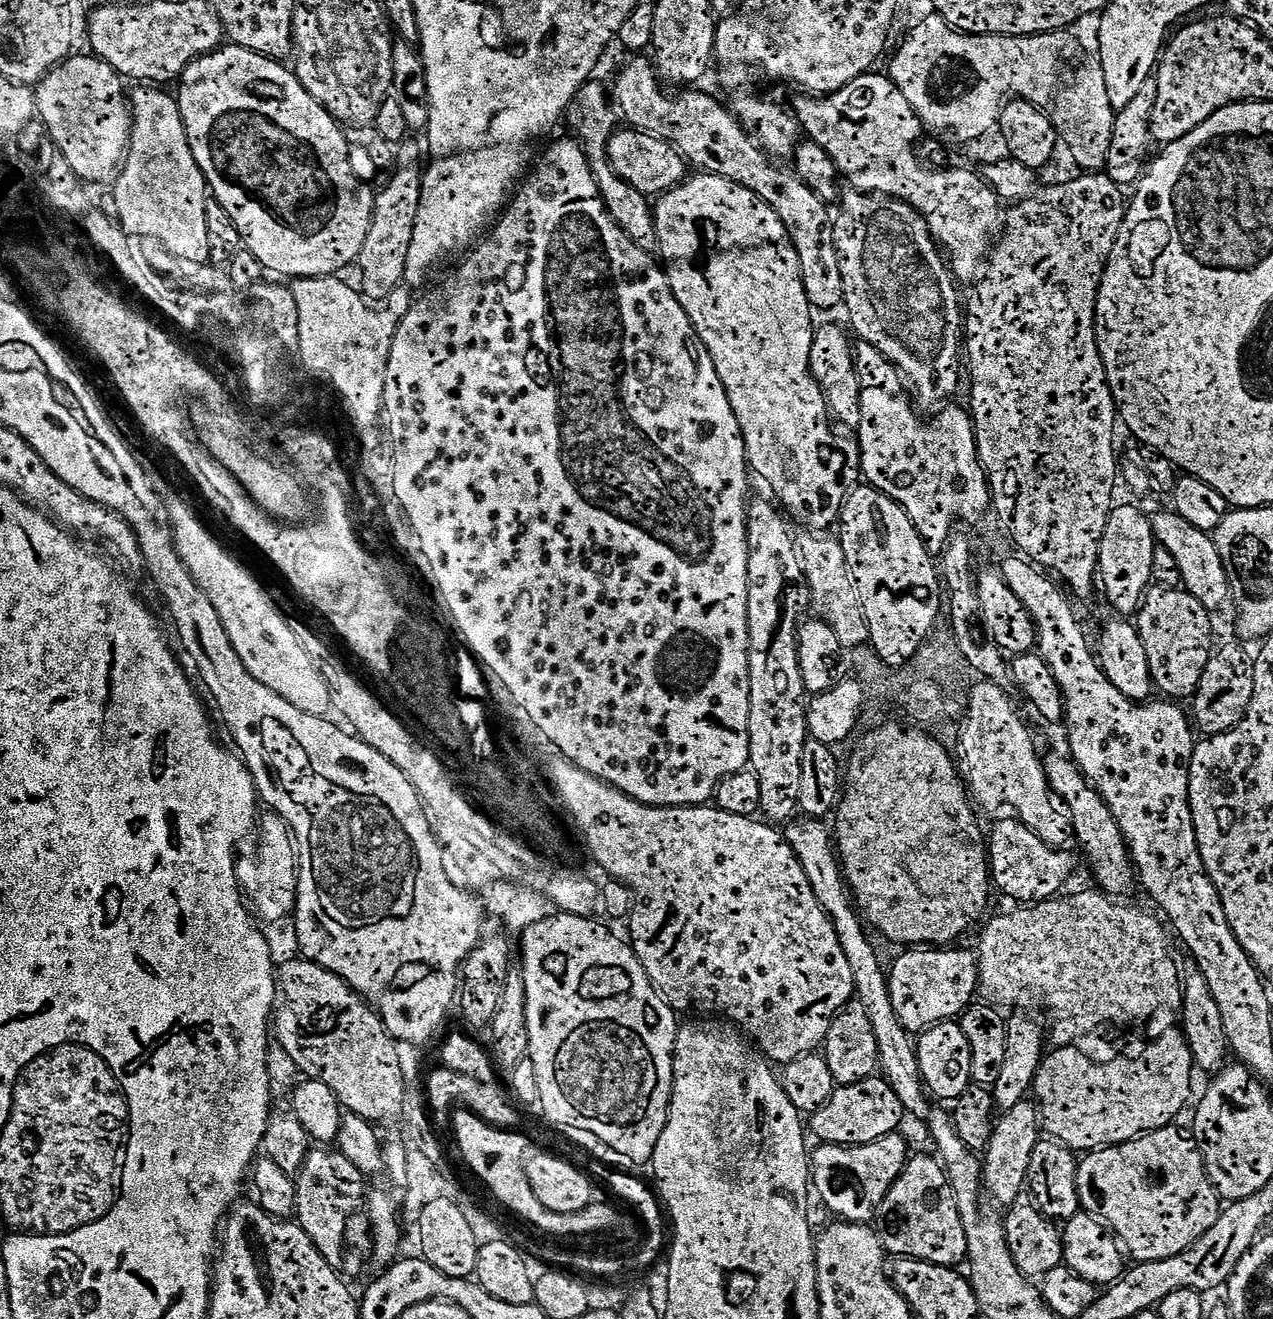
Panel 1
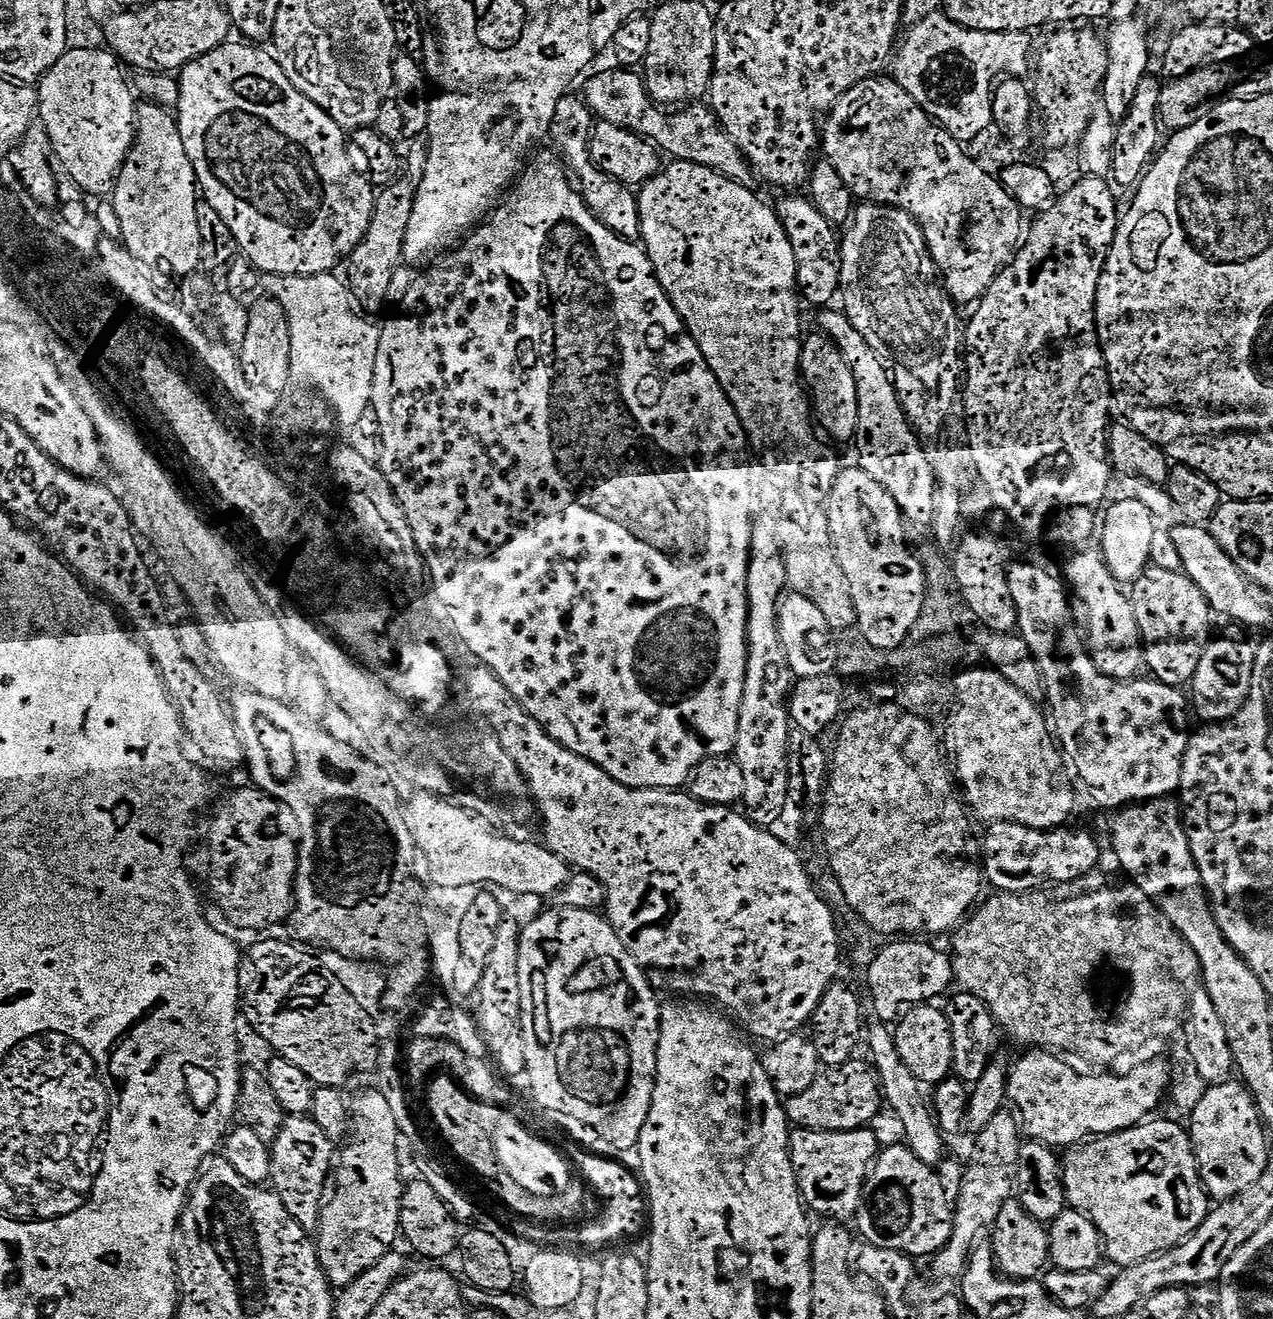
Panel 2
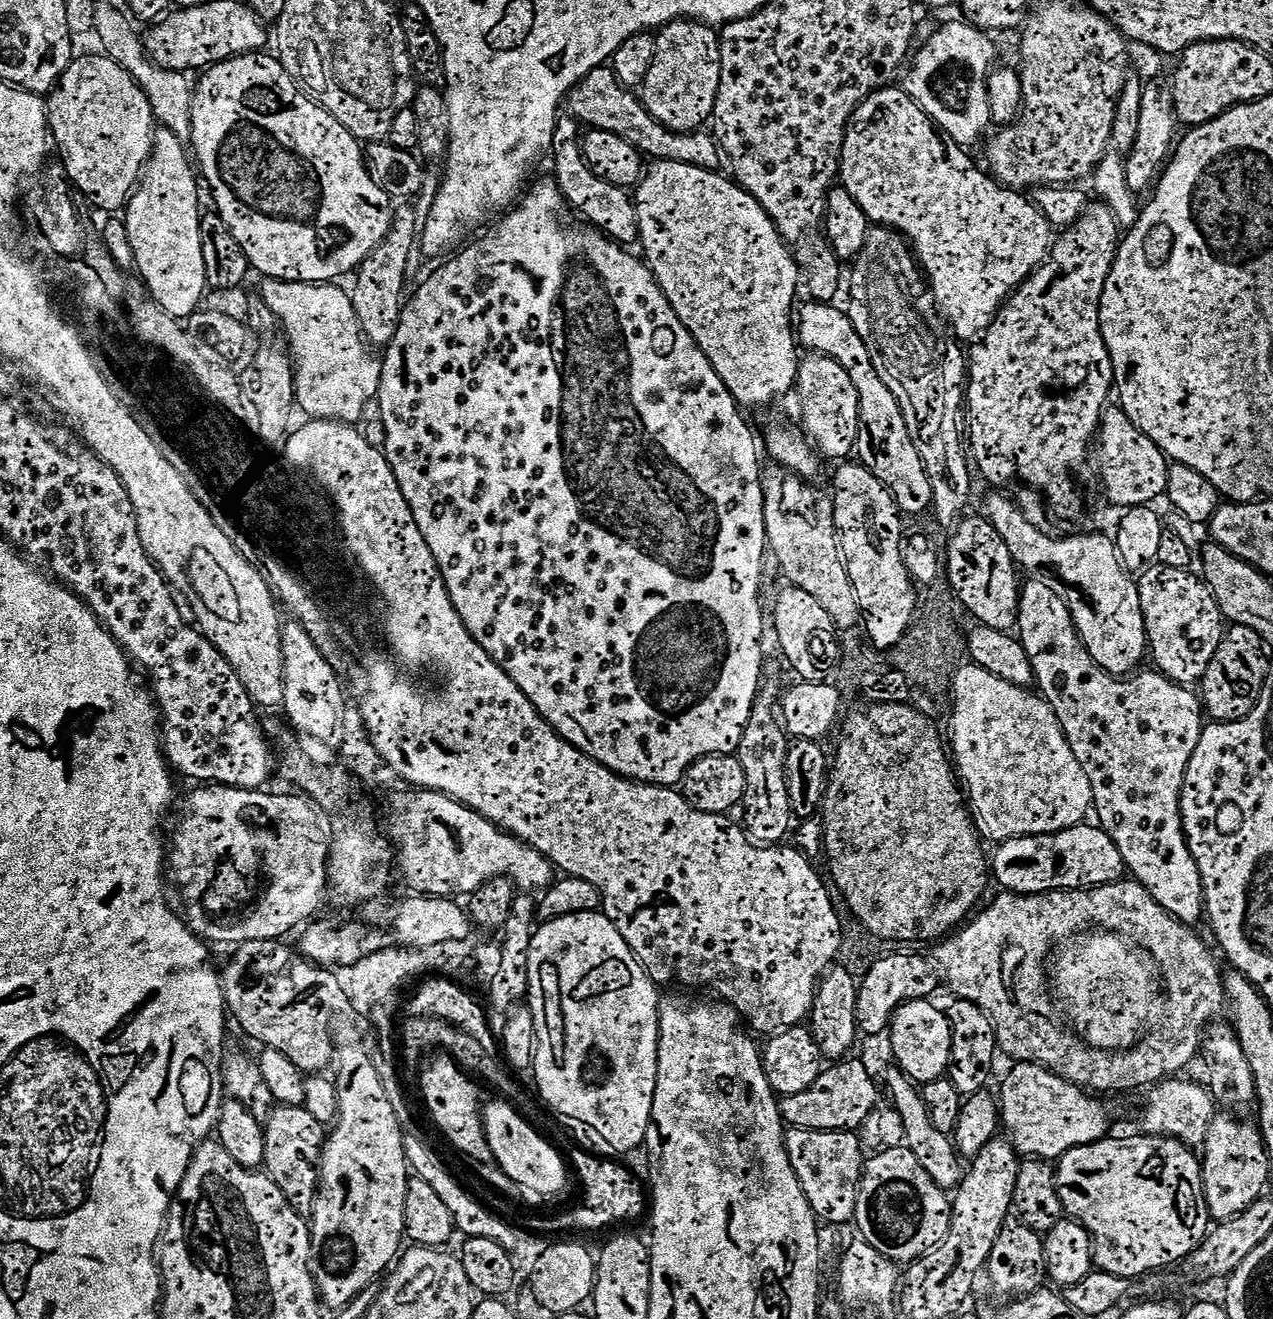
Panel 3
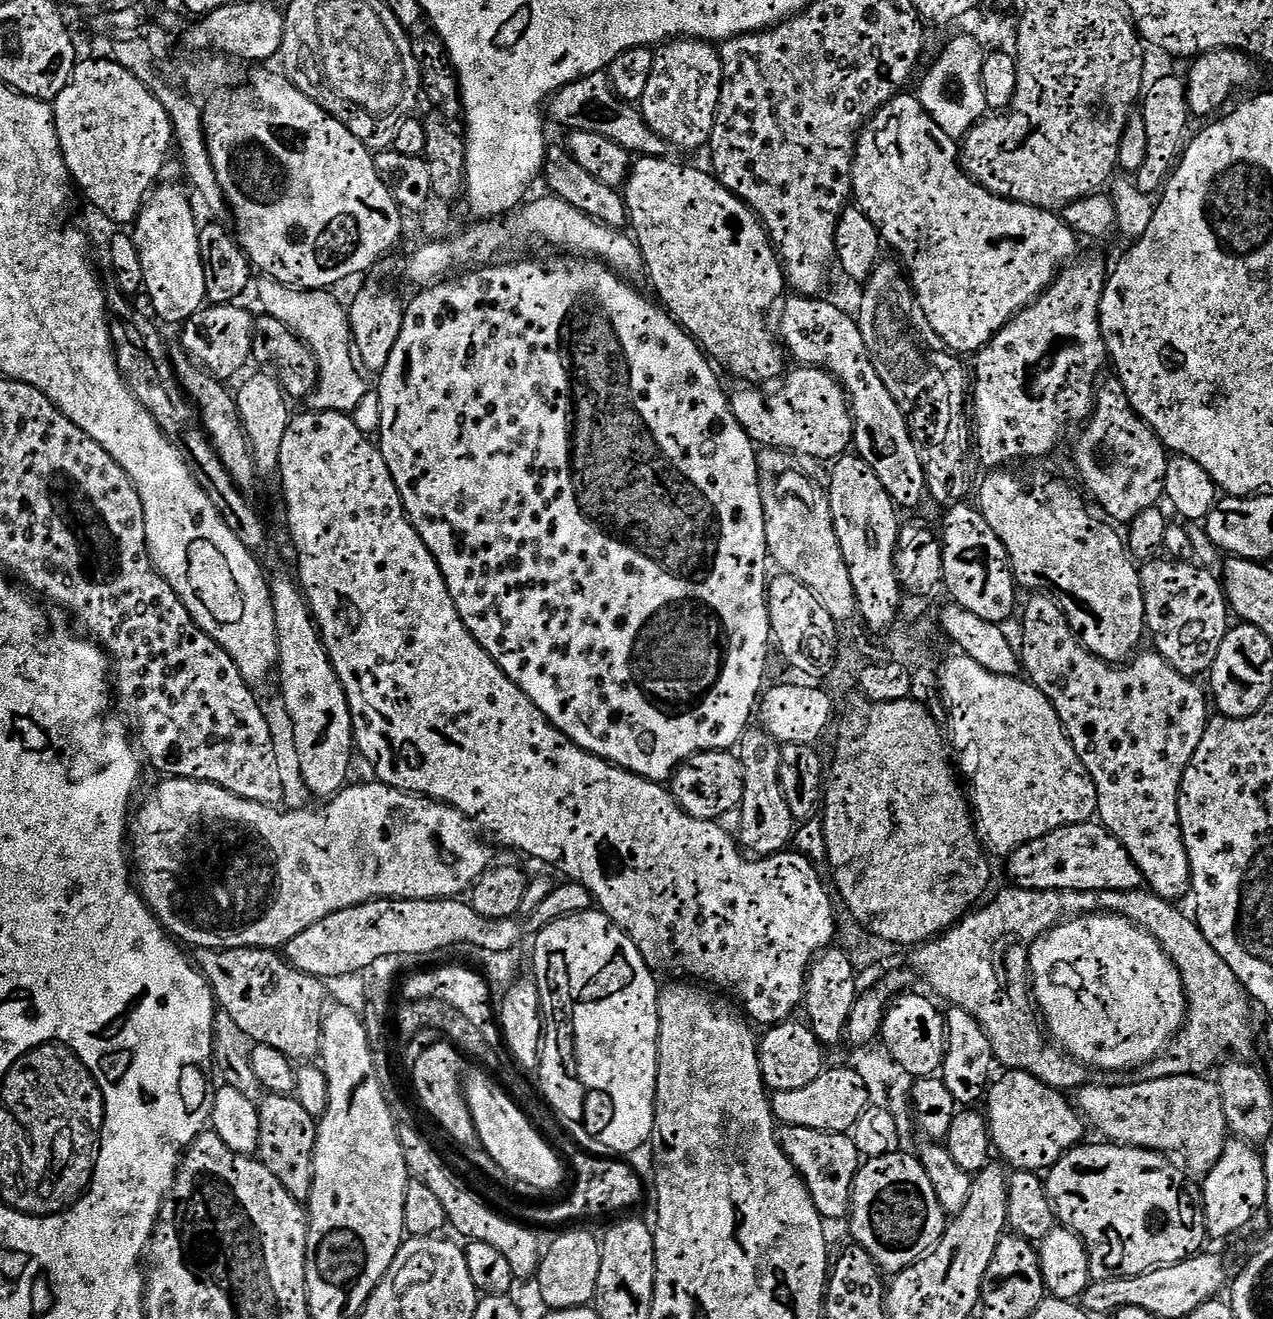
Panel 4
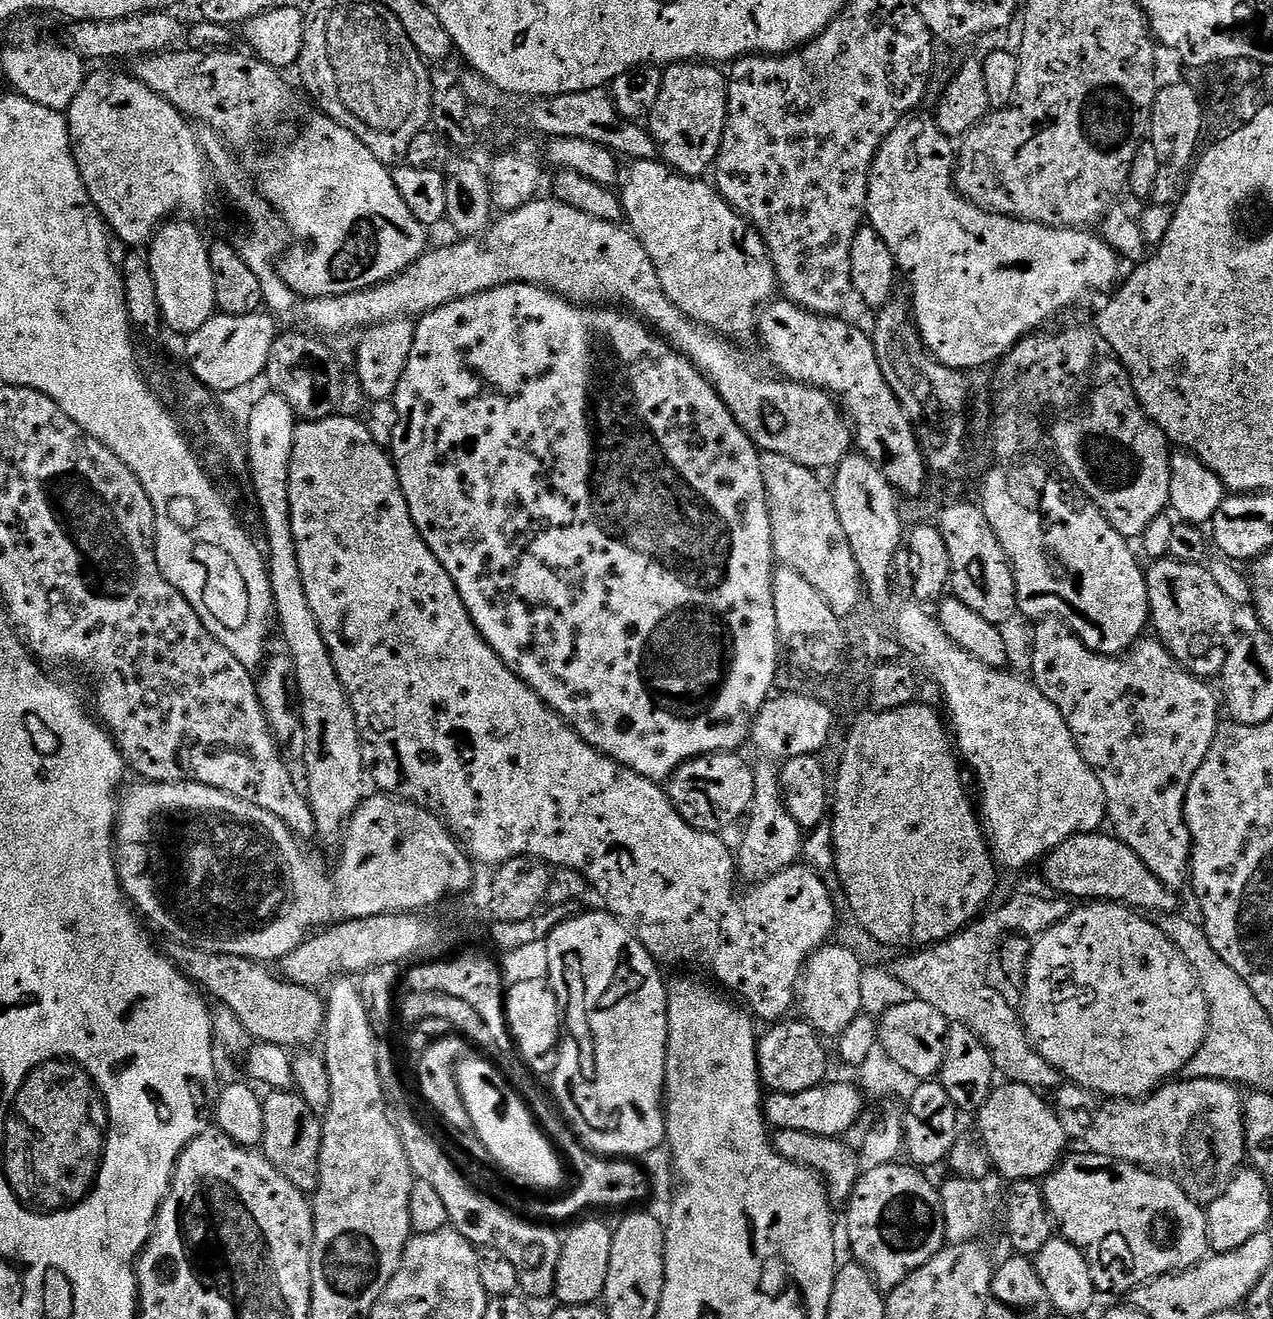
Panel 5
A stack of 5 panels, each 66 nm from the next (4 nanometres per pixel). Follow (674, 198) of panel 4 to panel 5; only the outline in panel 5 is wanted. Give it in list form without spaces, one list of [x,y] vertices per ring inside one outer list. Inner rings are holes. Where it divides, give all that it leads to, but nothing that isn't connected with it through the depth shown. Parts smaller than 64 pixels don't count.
[[[656,158],[631,161],[630,167],[622,180],[624,189],[618,192],[622,216],[625,221],[628,219],[627,227],[652,259],[666,298],[696,324],[703,324],[725,338],[736,338],[740,323],[748,315],[751,317],[757,305],[767,301],[777,287],[763,240],[748,221],[719,196],[711,183],[703,184],[703,179],[681,176]]]

